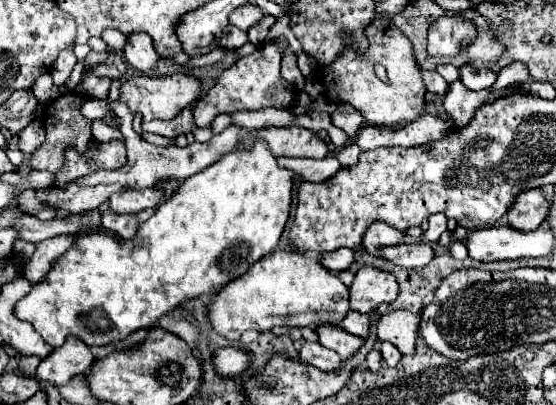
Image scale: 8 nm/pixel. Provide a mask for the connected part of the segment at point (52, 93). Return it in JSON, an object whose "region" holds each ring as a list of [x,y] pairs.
{"region":[[[42,75],[38,83],[34,84],[32,92],[42,104],[50,103],[61,95],[60,89],[53,84],[50,75]]]}

